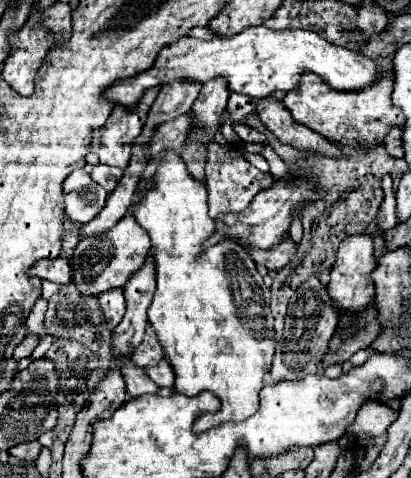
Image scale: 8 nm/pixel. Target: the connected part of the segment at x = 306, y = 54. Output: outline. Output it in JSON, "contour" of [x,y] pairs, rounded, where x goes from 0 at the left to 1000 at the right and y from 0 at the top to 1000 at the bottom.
{"contour":[[[625,52],[625,56],[601,56],[591,69],[577,69],[572,77],[557,77],[557,82],[552,77],[533,77],[533,82],[513,82],[513,86],[455,82],[455,77],[436,82],[436,86],[392,103],[392,111],[387,111],[387,119],[382,119],[382,128],[367,144],[358,144],[353,153],[324,161],[314,169],[290,169],[290,174],[270,178],[260,186],[260,207],[270,207],[275,215],[290,215],[290,220],[309,220],[309,224],[324,220],[328,224],[328,211],[338,211],[338,203],[348,199],[348,190],[358,182],[397,178],[397,174],[421,169],[421,165],[460,165],[460,169],[499,174],[499,169],[509,169],[528,157],[552,161],[552,178],[557,178],[562,190],[611,199],[616,207],[640,207],[655,195],[664,195],[669,186],[708,190],[713,182],[723,182],[732,149],[757,149],[757,153],[776,157],[815,190],[878,190],[878,186],[898,182],[903,174],[912,174],[912,165],[922,165],[922,144],[917,144],[908,123],[898,123],[878,111],[859,111],[849,103],[830,103],[825,94],[805,94],[800,86],[776,77],[771,69],[757,69],[757,65],[742,65],[742,61],[669,65],[669,61],[655,61],[645,52]]]}

